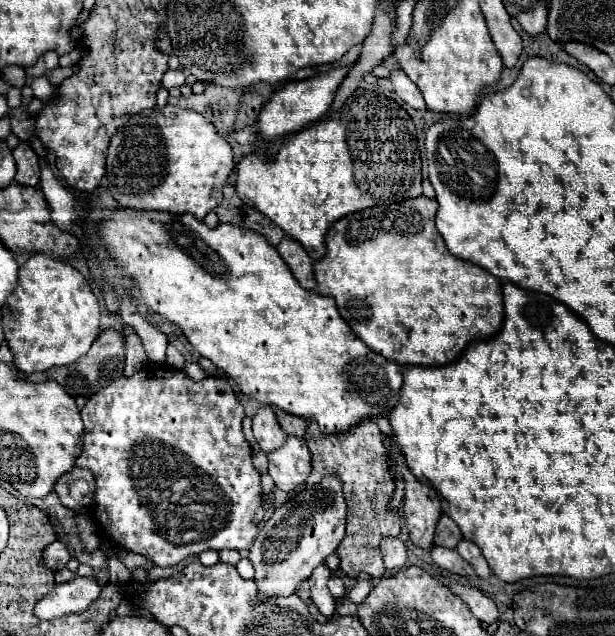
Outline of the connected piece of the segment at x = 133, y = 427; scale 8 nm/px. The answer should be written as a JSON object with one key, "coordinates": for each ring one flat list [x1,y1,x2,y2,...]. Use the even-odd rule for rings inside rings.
{"coordinates":[[149,366,139,370,137,374,133,374,131,378,117,378,115,382,111,382,107,388,99,390,95,396,91,396,85,404,85,408,81,410,83,422,85,422,85,444,83,444,83,452,77,458,77,466,89,468,95,474,97,480,97,490,95,490,95,518,101,524,101,530,105,534,105,538,109,538,113,544,123,546,125,550,137,552,147,556,149,560,153,560,157,566,177,566,181,560,189,558,189,556,197,556,203,550,225,550,225,548,235,548,235,550,243,550,249,548,257,536,257,522,255,522,255,510,261,506,261,480,259,480,259,472,251,462,251,446,243,436,241,430,241,420,245,416,243,406,239,404,237,396,233,394,229,382,225,378,213,378,207,376,199,382,187,378,181,370,169,368,169,366]]}

